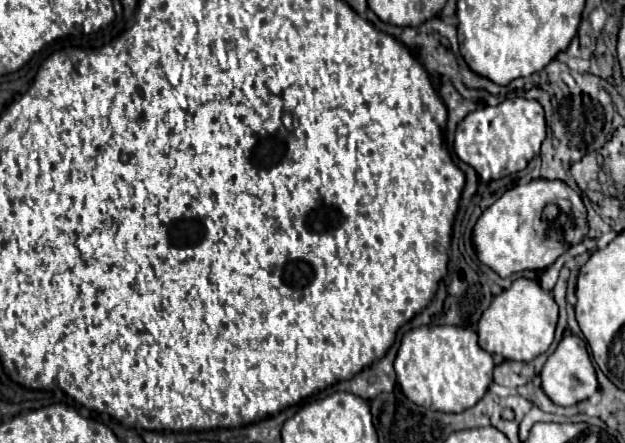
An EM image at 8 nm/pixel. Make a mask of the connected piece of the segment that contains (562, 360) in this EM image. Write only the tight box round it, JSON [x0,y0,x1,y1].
[541,334,599,406]

